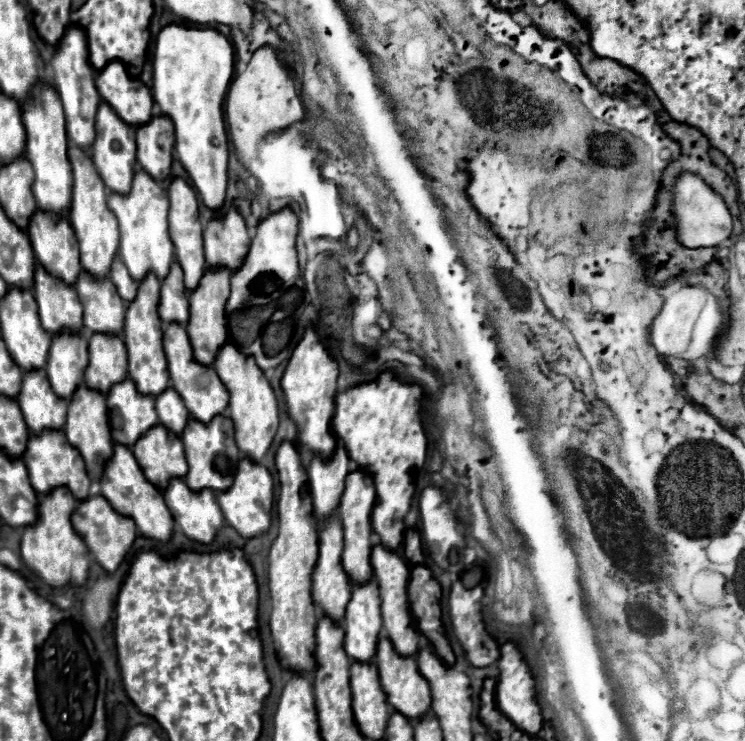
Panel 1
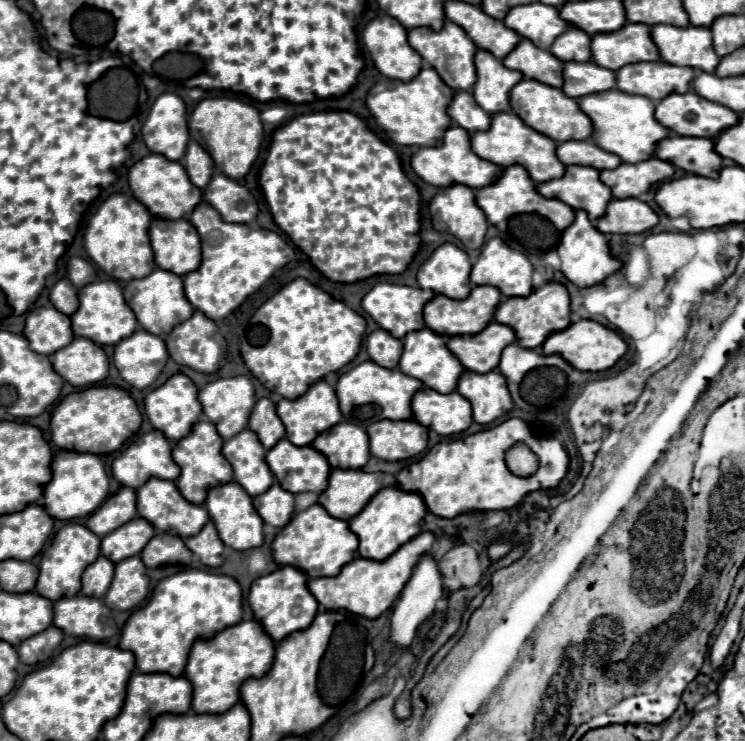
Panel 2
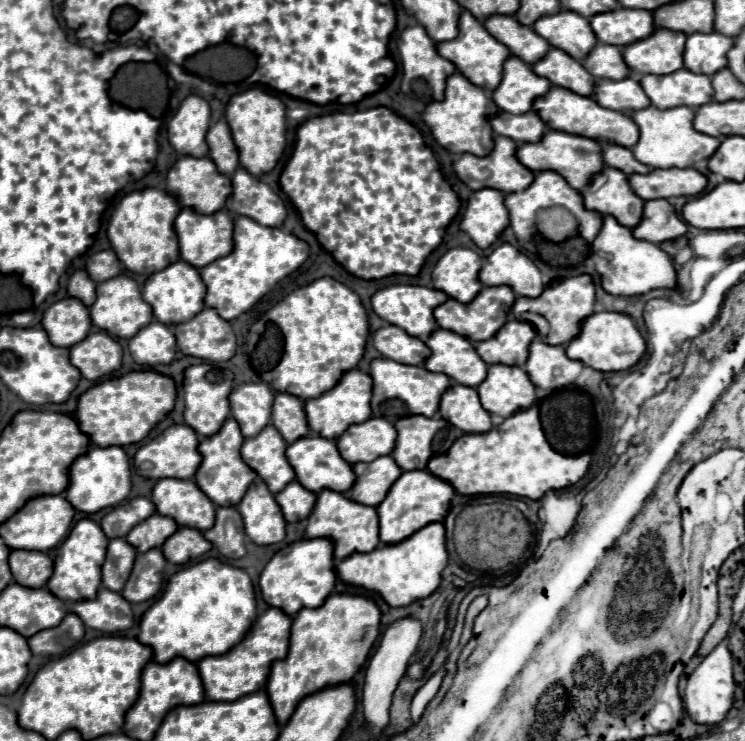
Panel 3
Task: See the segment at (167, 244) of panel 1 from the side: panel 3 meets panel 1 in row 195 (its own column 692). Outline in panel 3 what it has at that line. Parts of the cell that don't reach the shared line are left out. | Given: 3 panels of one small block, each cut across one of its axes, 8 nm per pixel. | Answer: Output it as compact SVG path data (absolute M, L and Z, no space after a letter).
M648 106L642 110L634 110L630 118L640 128L640 138L636 146L632 146L632 154L638 162L650 168L690 168L696 162L712 156L712 152L720 146L718 138L694 130L692 126L694 110L686 106L668 108L668 110L658 110L654 106Z

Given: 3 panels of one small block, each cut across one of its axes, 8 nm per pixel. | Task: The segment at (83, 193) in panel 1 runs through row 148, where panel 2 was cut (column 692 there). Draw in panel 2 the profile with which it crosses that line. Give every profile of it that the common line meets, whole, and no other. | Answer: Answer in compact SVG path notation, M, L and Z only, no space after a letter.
M638 62L616 72L616 84L626 94L640 94L650 100L662 100L668 94L686 94L696 76L694 68L682 68L668 62Z

